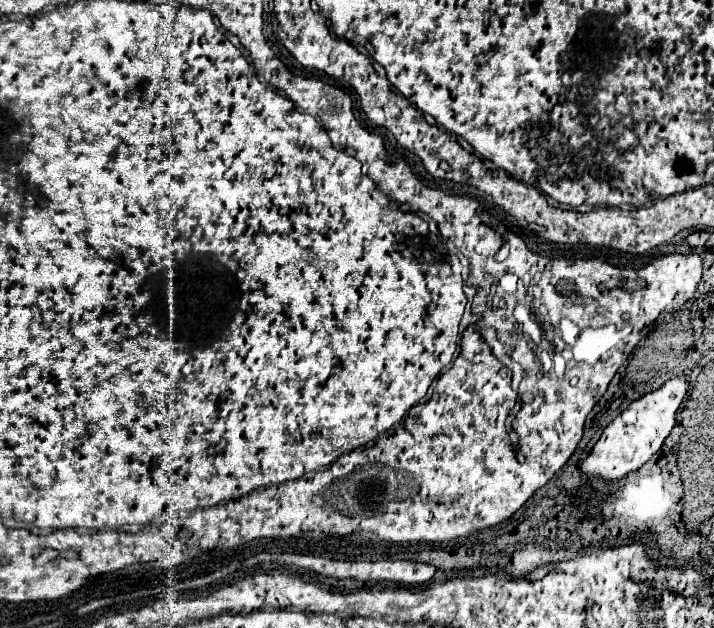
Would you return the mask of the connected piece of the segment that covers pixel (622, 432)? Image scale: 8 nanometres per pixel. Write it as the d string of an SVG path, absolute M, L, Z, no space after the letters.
M674 376L662 388L642 396L640 400L634 400L626 408L626 412L622 412L604 428L600 440L594 444L586 460L580 464L580 472L596 476L604 482L618 482L630 472L640 470L652 458L652 454L660 450L664 438L670 434L676 410L686 394L686 388L688 388L688 376Z

